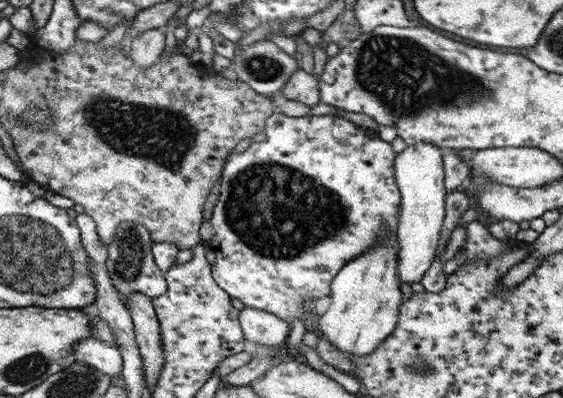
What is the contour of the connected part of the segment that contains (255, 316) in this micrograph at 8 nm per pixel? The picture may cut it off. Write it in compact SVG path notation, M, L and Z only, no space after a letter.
M245 306L240 321L248 344L285 346L291 331L288 320L256 307Z

